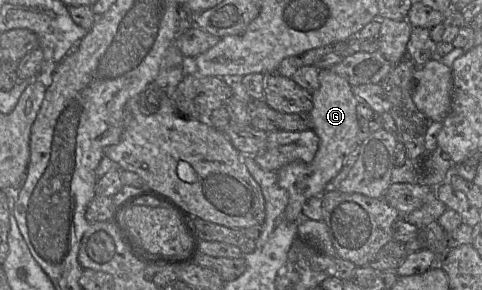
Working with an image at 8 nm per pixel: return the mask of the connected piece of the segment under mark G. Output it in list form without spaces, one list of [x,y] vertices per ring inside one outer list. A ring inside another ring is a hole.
[[[329,68],[319,69],[319,87],[312,93],[313,107],[307,114],[312,129],[319,138],[317,152],[310,163],[296,161],[277,171],[278,184],[288,192],[288,204],[284,210],[288,222],[298,223],[302,218],[302,206],[313,196],[321,196],[327,183],[337,175],[343,160],[360,142],[361,127],[357,120],[358,98],[347,80]]]

